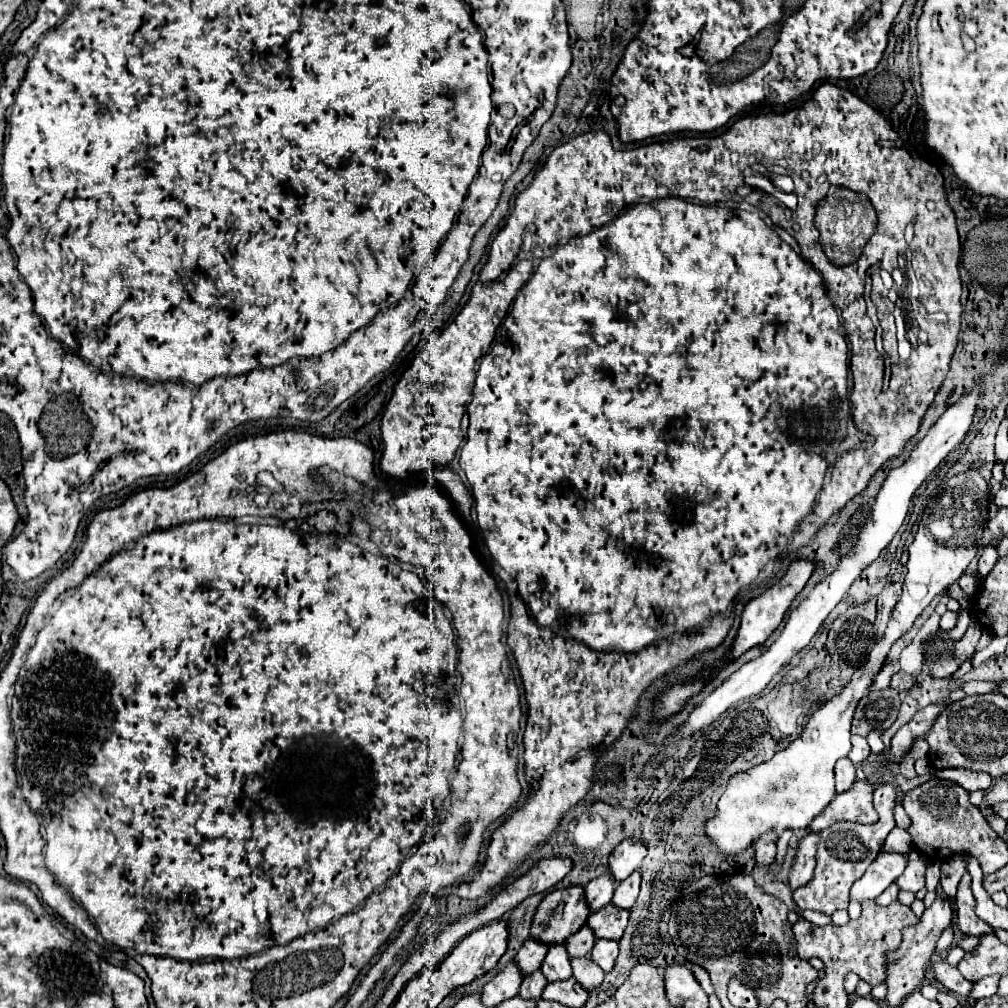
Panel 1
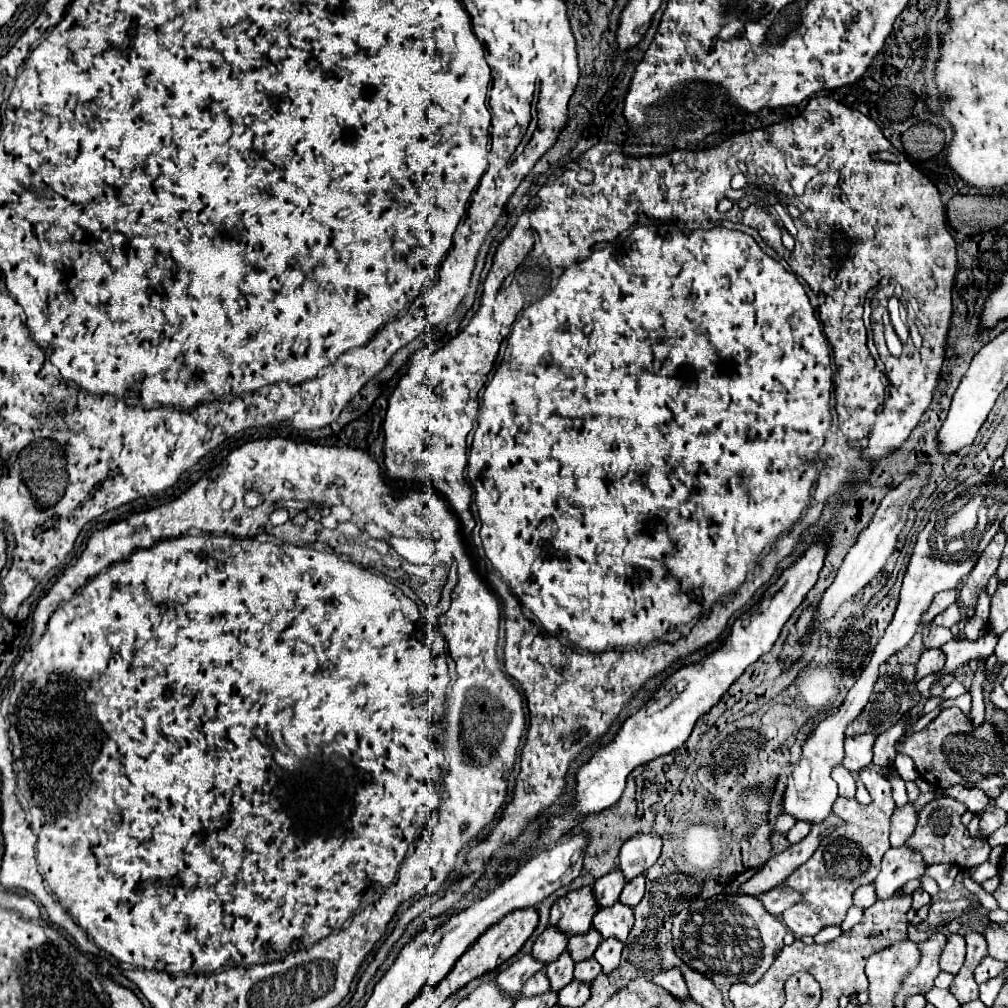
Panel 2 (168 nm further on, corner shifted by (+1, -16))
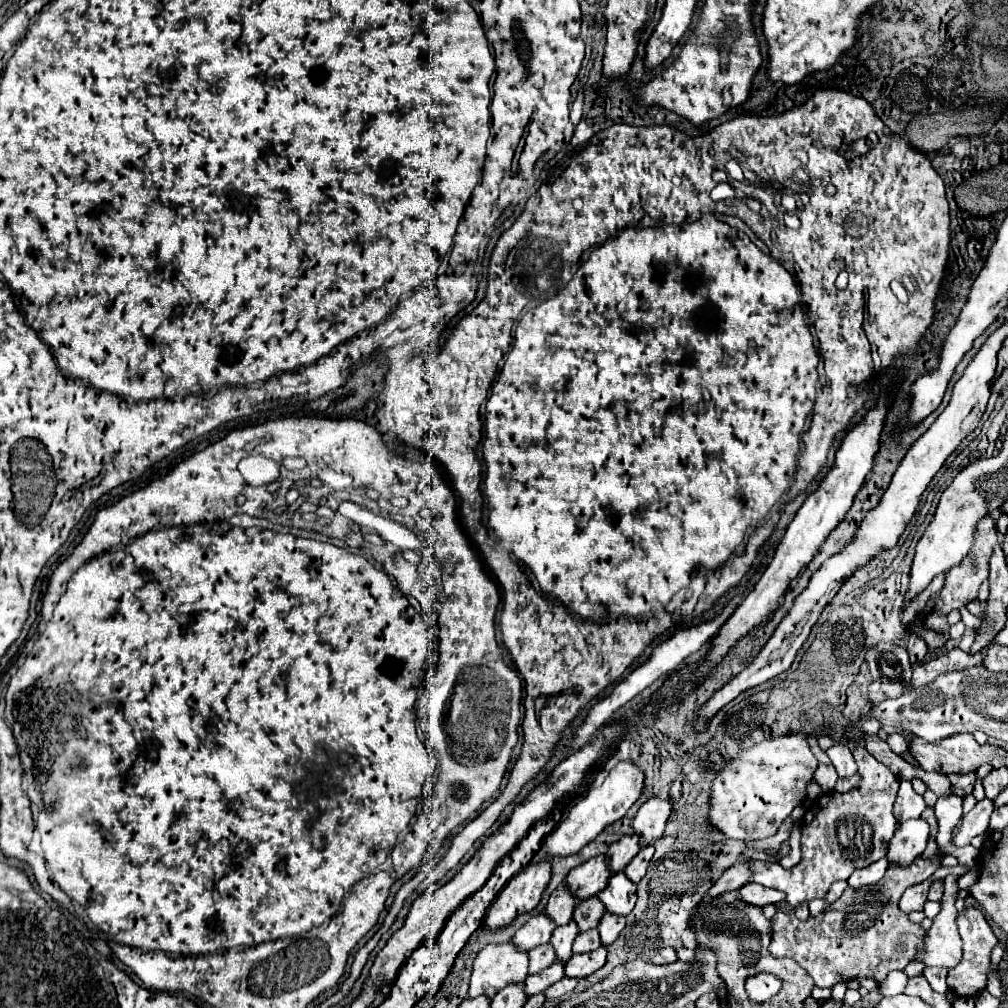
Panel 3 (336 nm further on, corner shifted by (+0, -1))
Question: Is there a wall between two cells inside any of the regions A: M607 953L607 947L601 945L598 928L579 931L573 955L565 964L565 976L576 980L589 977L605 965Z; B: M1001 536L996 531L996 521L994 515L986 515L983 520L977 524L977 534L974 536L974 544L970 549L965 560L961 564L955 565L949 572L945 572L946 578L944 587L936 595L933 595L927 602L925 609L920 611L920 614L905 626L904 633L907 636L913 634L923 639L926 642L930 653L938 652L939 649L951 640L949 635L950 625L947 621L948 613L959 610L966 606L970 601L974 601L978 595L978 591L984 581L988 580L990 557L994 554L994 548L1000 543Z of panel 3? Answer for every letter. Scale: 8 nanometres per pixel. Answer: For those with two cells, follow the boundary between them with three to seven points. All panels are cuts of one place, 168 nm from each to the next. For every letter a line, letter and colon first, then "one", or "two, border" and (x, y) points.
A: two, border (601, 945), (585, 952), (573, 954)
B: one

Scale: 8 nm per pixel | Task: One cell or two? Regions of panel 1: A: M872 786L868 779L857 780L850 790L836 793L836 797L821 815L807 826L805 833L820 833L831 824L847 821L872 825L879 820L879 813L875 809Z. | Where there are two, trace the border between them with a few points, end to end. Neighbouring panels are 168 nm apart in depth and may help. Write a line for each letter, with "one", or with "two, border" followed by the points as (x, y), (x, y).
A: one

